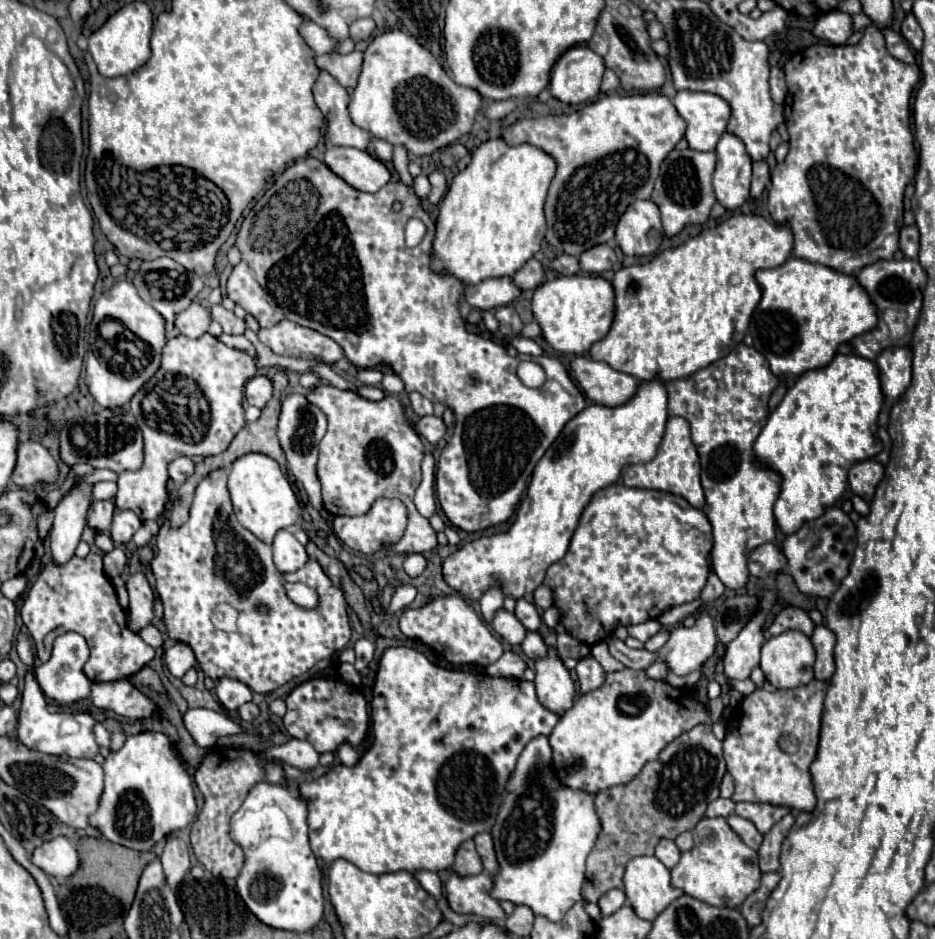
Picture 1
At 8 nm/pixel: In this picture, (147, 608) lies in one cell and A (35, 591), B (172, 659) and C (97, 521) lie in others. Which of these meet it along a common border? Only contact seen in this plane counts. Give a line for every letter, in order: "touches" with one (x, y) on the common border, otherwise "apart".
A: touches (129, 626)
B: apart
C: apart

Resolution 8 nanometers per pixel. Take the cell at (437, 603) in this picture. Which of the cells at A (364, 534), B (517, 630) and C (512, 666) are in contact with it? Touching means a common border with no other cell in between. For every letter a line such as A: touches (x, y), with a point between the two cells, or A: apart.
A: apart
B: touches (499, 638)
C: touches (496, 659)

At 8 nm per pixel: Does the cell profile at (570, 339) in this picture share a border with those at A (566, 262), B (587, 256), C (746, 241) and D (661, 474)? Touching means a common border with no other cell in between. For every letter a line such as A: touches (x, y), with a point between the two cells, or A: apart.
A: touches (567, 275)
B: touches (592, 274)
C: touches (613, 316)
D: apart

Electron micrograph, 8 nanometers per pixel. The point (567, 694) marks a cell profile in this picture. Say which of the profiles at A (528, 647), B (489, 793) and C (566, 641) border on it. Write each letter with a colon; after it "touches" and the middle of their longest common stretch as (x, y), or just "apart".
A: touches (543, 656)
B: touches (541, 702)
C: touches (558, 652)

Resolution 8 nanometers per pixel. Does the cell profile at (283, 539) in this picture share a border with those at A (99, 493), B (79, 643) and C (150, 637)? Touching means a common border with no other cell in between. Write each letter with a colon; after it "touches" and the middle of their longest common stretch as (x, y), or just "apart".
A: apart
B: apart
C: apart

